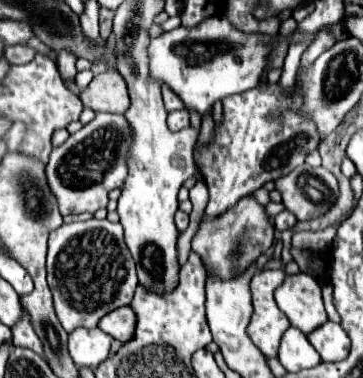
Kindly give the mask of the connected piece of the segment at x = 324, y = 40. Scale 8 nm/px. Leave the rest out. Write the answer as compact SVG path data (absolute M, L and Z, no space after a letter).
M323 28L319 34L317 34L317 38L315 38L315 42L303 52L303 56L301 56L301 64L299 64L299 70L305 70L307 66L311 66L325 50L329 50L329 46L331 44L335 44L335 38L331 36L331 34L327 34L327 30Z

